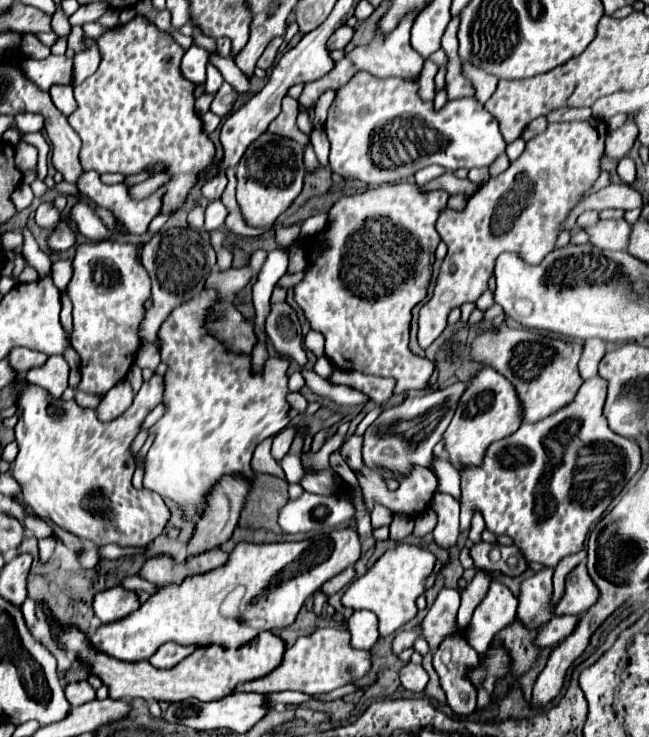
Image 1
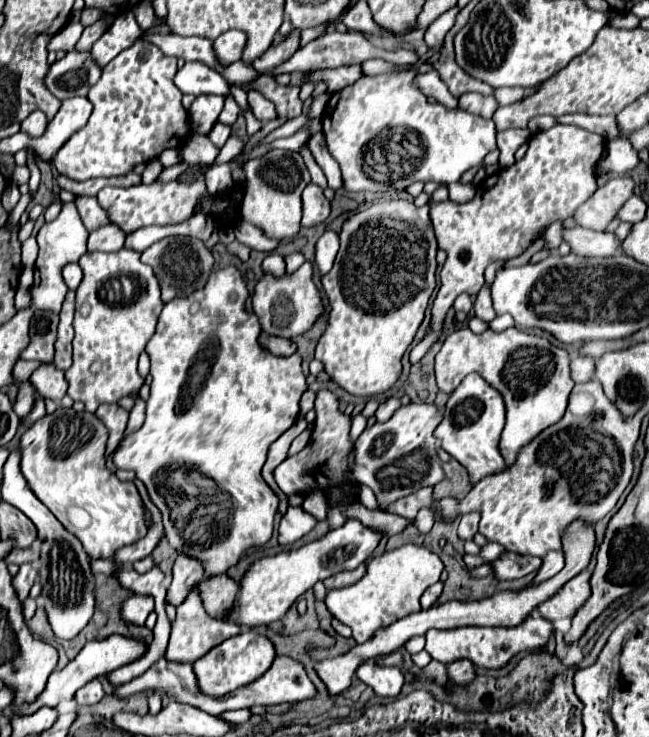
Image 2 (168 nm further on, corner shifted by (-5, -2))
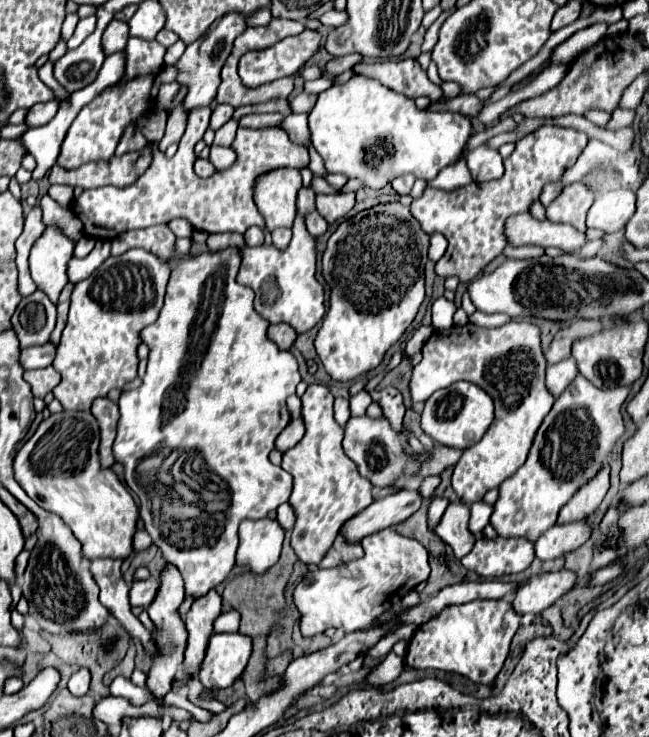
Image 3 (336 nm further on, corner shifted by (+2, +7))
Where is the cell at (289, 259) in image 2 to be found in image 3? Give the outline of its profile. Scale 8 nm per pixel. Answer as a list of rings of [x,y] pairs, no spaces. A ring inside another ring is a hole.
[[[275,229],[271,233],[271,236],[273,240],[273,245],[277,247],[279,250],[284,250],[290,243],[290,240],[292,238],[292,230],[291,229],[286,229],[286,230]]]

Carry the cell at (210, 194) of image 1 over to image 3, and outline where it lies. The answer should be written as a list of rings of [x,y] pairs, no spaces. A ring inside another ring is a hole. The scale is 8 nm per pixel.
[[[197,158],[197,162],[195,162],[195,172],[197,172],[197,176],[201,176],[201,178],[209,178],[209,176],[215,174],[215,166],[213,166],[209,160],[205,160],[205,158]]]

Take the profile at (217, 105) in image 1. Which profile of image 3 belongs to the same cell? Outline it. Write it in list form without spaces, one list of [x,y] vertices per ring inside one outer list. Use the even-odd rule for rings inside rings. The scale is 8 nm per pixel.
[[[217,104],[215,110],[213,110],[213,114],[211,114],[211,128],[213,128],[213,130],[221,128],[231,116],[233,116],[231,104]]]

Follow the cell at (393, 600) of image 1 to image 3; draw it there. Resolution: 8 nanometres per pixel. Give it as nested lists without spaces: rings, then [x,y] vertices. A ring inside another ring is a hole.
[[[393,528],[381,530],[361,540],[365,556],[349,564],[307,572],[293,592],[293,602],[301,610],[303,636],[315,636],[329,628],[353,632],[371,626],[383,612],[397,606],[405,592],[411,588],[411,580],[425,582],[431,566],[423,544],[407,536],[397,534]]]

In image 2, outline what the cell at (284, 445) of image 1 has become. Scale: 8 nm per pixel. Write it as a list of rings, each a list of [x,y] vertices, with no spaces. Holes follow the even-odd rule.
[[[304,429],[294,441],[292,441],[292,445],[290,445],[290,451],[288,451],[288,455],[296,455],[298,451],[302,451],[304,447],[306,447],[306,443],[310,441],[310,429]]]

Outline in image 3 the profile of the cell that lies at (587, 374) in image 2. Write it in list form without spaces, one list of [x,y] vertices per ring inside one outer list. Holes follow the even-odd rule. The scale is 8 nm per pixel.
[[[567,358],[567,360],[561,360],[553,366],[547,368],[547,388],[549,392],[557,398],[571,382],[573,378],[579,374],[577,370],[577,364],[573,358]]]

